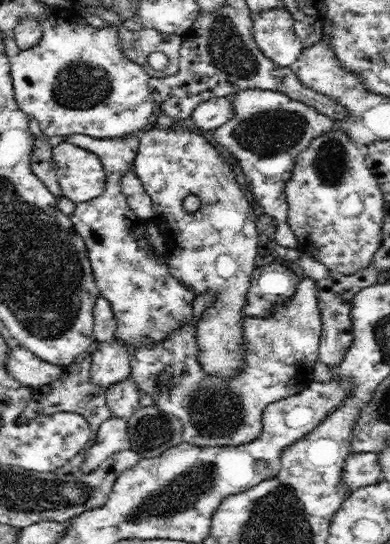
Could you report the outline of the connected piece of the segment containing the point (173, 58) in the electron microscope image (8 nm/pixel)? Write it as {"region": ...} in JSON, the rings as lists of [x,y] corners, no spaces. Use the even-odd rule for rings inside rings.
{"region":[[[123,26],[118,28],[118,39],[121,43],[121,52],[127,60],[142,66],[144,71],[152,78],[170,77],[178,73],[179,56],[182,48],[182,37],[178,34],[164,35],[154,28],[138,28],[136,31],[126,30]],[[152,52],[164,52],[168,57],[168,68],[156,72],[148,64],[148,56]]]}

